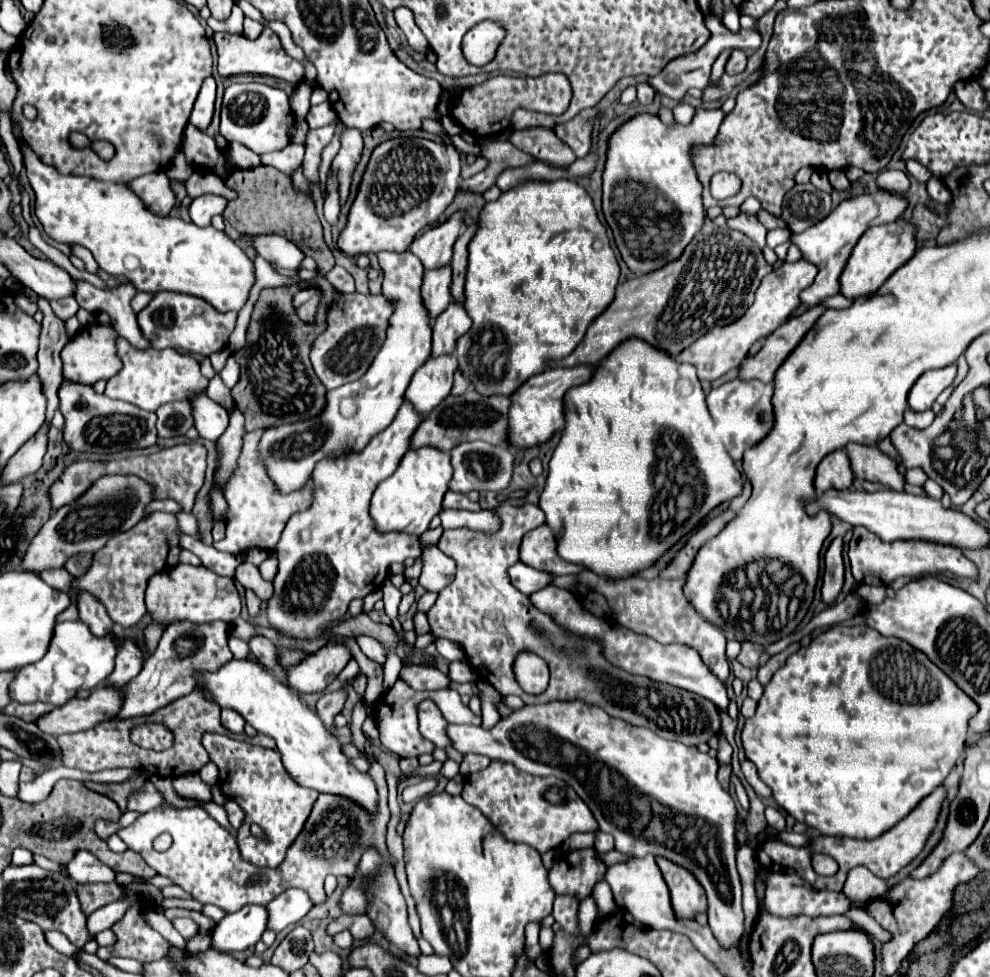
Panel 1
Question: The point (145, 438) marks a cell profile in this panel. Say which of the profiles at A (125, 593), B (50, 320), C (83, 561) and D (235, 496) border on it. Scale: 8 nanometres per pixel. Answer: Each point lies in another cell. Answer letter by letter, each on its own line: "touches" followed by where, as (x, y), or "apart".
A: apart
B: touches (57, 393)
C: apart
D: apart

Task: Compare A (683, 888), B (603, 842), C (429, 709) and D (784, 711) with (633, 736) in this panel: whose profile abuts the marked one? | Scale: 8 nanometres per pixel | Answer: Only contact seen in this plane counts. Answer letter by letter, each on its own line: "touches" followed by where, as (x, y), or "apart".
A: touches (692, 876)
B: touches (611, 835)
C: touches (448, 735)
D: apart

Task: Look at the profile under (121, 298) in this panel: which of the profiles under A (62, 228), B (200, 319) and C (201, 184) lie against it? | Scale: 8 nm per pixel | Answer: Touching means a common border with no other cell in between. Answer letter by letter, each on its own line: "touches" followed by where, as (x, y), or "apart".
A: touches (132, 284)
B: touches (141, 332)
C: apart

